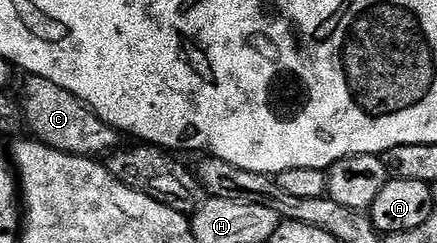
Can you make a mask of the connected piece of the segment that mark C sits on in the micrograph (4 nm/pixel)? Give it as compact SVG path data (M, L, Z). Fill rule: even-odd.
M34 77L24 78L25 86L19 92L21 110L25 112L25 123L28 132L36 140L50 145L55 151L70 153L76 157L104 158L122 144L122 134L111 127L95 111L91 111L71 91L63 91L63 87L51 83L51 79Z

